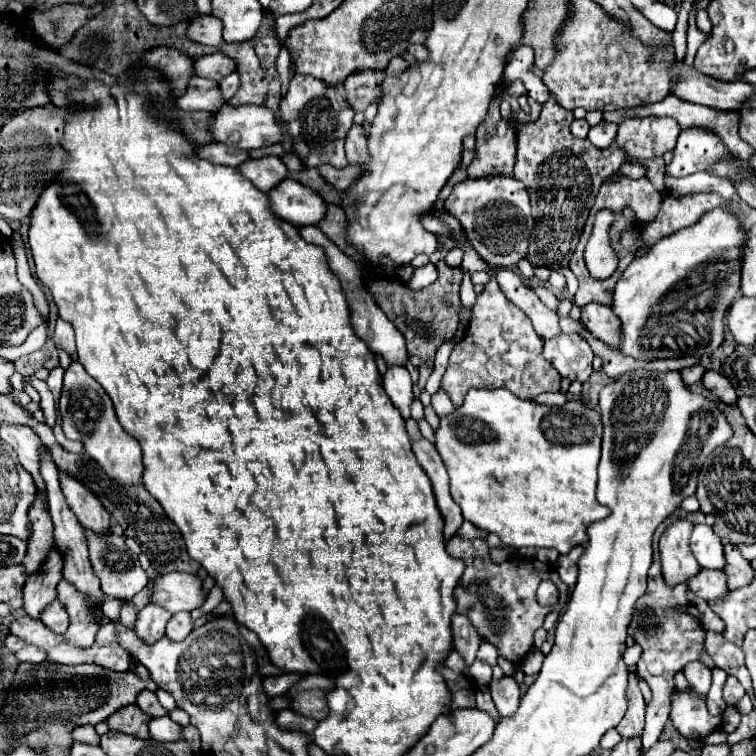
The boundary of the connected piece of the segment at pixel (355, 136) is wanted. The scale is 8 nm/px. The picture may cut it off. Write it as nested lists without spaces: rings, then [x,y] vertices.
[[[352,126],[346,138],[346,158],[350,164],[368,164],[370,154],[366,148],[366,136],[362,126]]]

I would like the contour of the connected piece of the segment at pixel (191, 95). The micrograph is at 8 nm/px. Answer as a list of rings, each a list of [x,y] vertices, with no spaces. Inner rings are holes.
[[[194,76],[188,84],[188,92],[178,98],[180,110],[206,110],[218,112],[224,106],[224,98],[220,94],[218,82]]]

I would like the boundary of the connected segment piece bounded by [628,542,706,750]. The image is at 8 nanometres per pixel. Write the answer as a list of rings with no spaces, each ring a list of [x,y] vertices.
[[[654,542],[654,560],[652,560],[650,574],[648,574],[648,590],[636,602],[632,620],[628,626],[628,636],[632,636],[636,640],[636,644],[642,646],[642,656],[640,656],[636,668],[652,690],[652,702],[646,706],[646,728],[644,728],[644,736],[642,736],[644,750],[648,750],[660,738],[662,728],[670,716],[670,702],[672,702],[672,694],[676,690],[674,674],[682,672],[688,662],[700,660],[700,656],[704,652],[706,630],[702,628],[702,624],[696,618],[678,610],[678,606],[688,606],[688,604],[690,604],[690,600],[688,600],[686,586],[668,588],[668,584],[664,584],[664,578],[660,576],[660,558],[658,558],[658,550],[656,550],[656,542]]]

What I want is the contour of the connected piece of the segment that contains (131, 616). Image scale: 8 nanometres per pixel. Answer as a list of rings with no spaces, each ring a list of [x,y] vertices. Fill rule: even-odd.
[[[124,602],[122,610],[120,610],[120,624],[122,624],[122,626],[126,626],[126,628],[130,628],[130,630],[134,630],[136,614],[138,614],[138,612],[136,612],[134,604],[132,604],[132,602]]]

